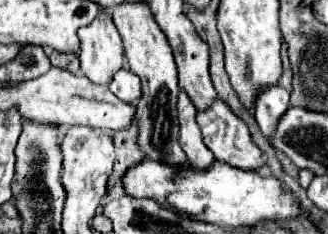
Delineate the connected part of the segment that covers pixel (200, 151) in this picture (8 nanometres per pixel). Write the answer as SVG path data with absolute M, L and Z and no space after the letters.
M181 91L179 99L177 99L177 115L179 115L179 145L185 151L187 159L197 169L209 167L215 157L203 143L201 129L195 121L197 109L193 107L191 99L187 99L185 91Z

